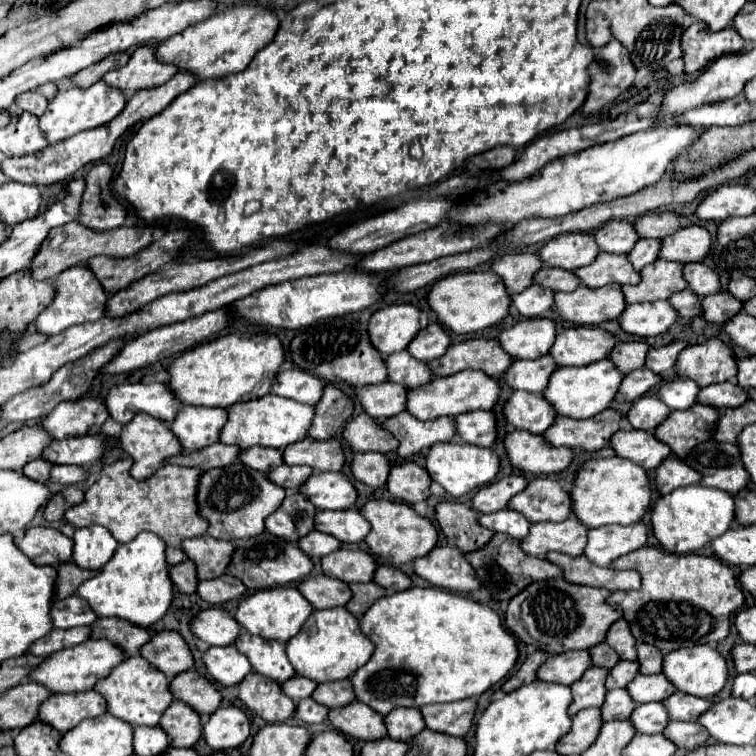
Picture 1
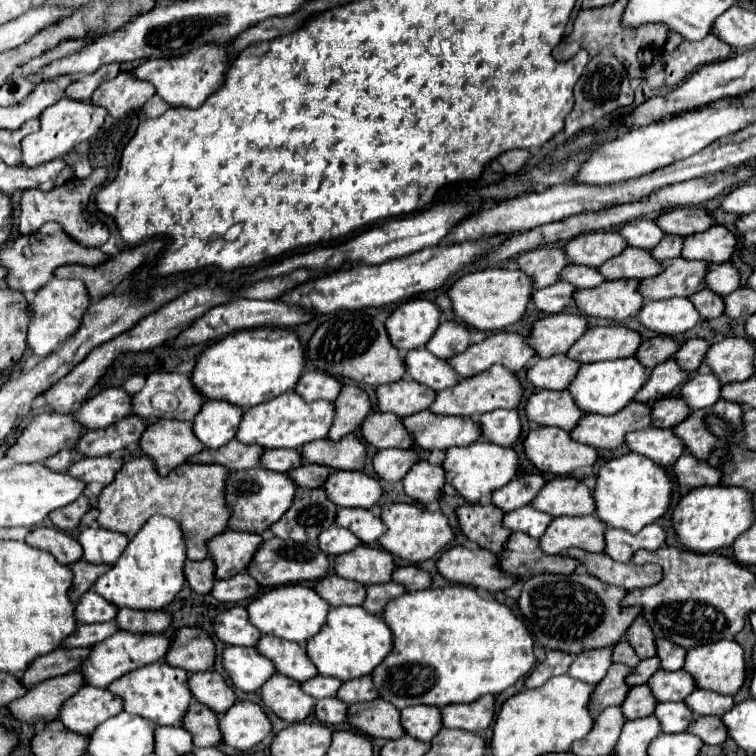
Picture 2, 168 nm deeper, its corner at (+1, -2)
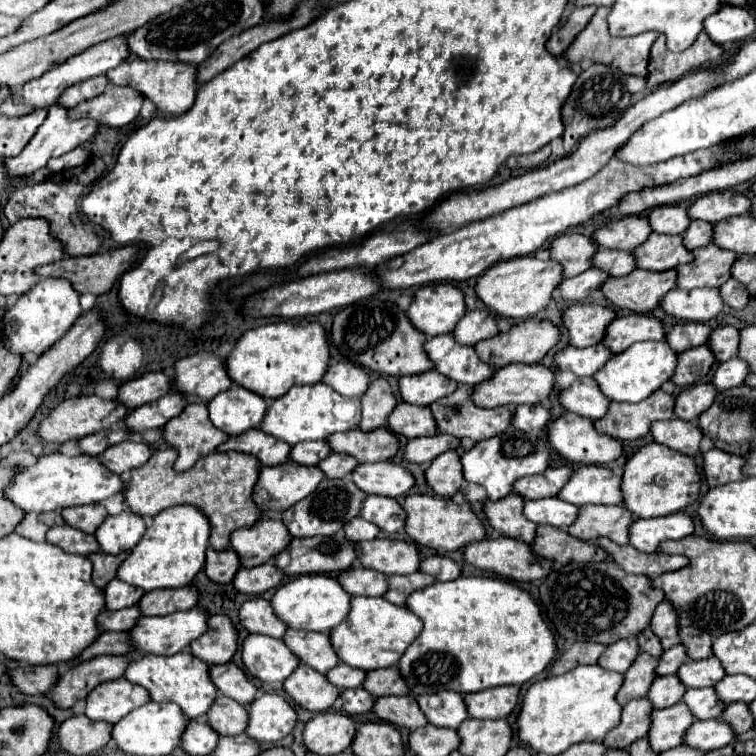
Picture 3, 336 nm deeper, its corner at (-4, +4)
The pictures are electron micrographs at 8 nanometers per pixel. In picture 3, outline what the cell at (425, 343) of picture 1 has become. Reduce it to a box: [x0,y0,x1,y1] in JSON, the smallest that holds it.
[453,311,499,345]

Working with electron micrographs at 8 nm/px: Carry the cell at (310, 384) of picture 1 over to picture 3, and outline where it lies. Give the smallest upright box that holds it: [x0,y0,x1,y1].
[321,361,369,397]

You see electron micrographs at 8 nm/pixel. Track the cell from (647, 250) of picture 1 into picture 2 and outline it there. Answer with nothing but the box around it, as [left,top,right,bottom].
[652,235,684,261]

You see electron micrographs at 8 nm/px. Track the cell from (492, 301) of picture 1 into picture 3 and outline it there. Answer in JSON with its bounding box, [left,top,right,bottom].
[475,257,561,319]

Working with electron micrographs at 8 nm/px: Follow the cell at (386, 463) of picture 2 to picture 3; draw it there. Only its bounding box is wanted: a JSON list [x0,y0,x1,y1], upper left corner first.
[403,435,459,465]

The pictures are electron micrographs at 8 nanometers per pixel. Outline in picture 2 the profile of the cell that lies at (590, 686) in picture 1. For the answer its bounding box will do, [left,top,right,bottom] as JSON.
[592,663,632,715]

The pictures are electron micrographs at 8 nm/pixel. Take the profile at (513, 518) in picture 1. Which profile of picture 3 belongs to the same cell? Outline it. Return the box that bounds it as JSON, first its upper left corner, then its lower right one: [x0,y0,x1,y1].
[523,497,577,529]

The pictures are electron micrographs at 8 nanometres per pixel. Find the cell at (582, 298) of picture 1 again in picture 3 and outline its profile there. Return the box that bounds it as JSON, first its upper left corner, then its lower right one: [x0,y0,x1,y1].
[601,269,677,313]

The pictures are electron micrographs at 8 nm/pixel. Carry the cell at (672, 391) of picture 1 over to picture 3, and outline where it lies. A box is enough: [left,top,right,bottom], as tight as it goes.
[711,357,749,391]

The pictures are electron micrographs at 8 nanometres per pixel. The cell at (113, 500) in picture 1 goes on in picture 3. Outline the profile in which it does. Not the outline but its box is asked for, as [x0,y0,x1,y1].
[123,447,261,551]

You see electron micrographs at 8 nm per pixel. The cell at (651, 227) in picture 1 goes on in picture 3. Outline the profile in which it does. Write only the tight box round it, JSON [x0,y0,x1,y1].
[689,191,749,223]

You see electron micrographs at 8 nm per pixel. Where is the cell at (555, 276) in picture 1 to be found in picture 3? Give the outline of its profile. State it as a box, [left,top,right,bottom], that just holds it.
[593,249,635,277]

